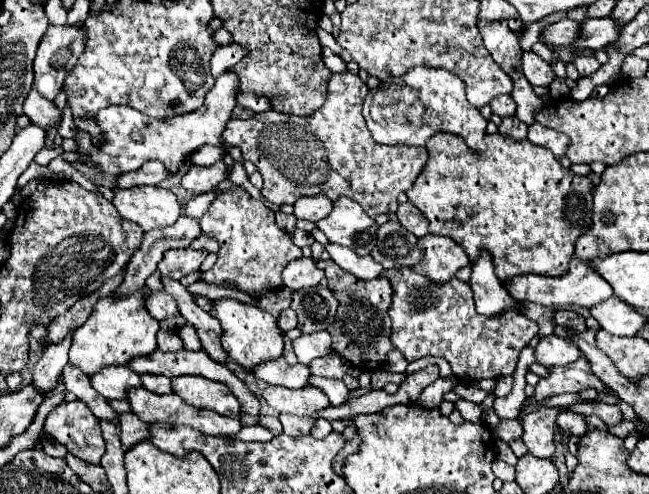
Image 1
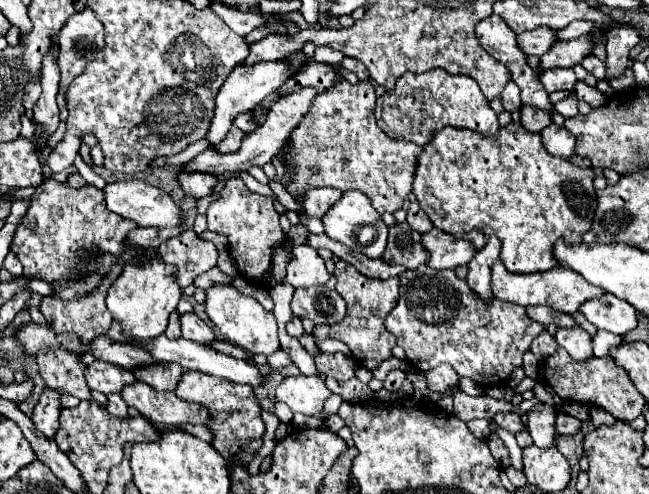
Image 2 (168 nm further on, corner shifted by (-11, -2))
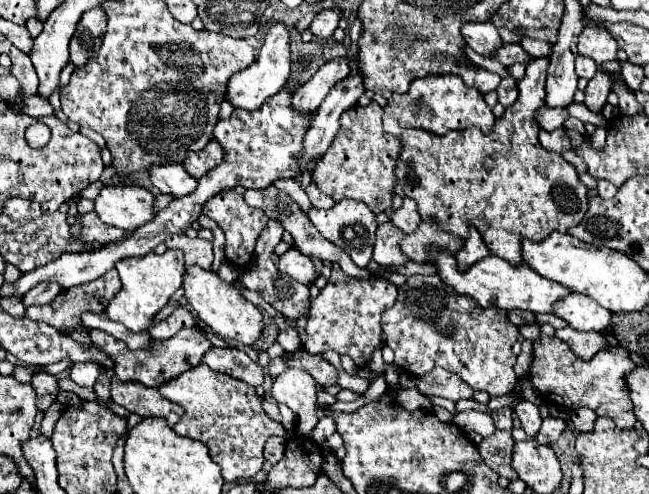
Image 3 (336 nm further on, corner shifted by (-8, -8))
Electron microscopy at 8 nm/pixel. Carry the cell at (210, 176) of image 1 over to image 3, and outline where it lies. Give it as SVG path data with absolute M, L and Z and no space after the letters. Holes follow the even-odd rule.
M183 164L177 166L157 166L157 170L151 172L151 182L161 194L169 194L175 198L181 198L185 194L191 194L197 188L197 180L187 174Z

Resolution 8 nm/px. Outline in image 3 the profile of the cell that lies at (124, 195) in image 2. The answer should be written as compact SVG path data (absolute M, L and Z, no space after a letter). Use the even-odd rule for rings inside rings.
M103 186L95 198L97 216L125 232L133 232L151 222L155 214L155 196L141 186Z

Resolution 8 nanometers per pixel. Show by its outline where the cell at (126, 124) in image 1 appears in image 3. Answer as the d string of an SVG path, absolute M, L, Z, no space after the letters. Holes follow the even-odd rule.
M279 22L273 24L265 36L265 44L259 50L259 56L251 66L245 70L233 74L227 84L225 100L233 108L245 108L245 110L257 110L269 96L277 94L281 88L285 88L287 80L291 76L291 58L289 58L289 32L287 28Z

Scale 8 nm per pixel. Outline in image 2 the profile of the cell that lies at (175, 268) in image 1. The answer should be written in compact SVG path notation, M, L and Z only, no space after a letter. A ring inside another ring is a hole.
M184 230L180 236L160 244L158 254L164 262L178 266L178 284L186 288L196 276L216 266L218 250L212 242L202 240L194 230Z

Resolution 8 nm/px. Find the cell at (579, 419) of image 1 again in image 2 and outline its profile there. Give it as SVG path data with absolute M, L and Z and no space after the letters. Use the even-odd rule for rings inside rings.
M560 412L558 416L556 416L556 434L576 434L580 430L580 420L576 420L576 418L572 418L572 416L568 416L568 414L564 414L564 412Z

